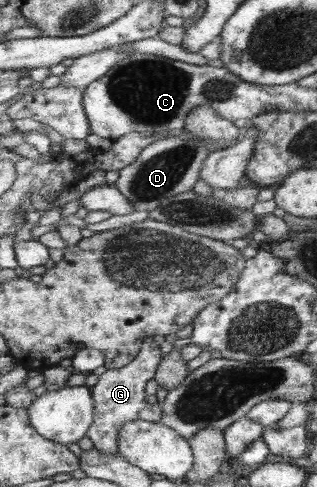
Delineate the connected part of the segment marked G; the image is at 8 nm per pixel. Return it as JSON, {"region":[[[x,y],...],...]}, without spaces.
{"region":[[[153,337],[148,338],[141,346],[139,356],[129,365],[118,369],[107,369],[92,387],[93,400],[96,401],[96,418],[89,429],[87,437],[93,446],[103,453],[118,453],[120,429],[125,423],[144,420],[153,423],[162,421],[164,411],[159,405],[147,403],[145,387],[156,378],[163,362],[163,351],[155,345]]]}

